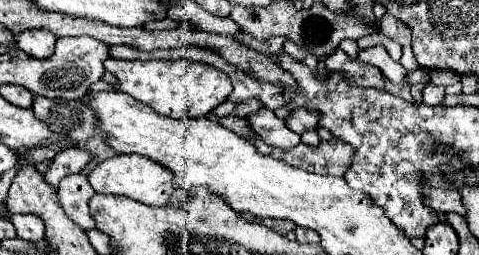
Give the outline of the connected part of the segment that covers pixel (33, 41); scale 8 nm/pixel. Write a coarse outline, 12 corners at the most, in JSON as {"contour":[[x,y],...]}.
{"contour":[[47,29],[17,35],[17,47],[37,59],[53,55],[57,37]]}

